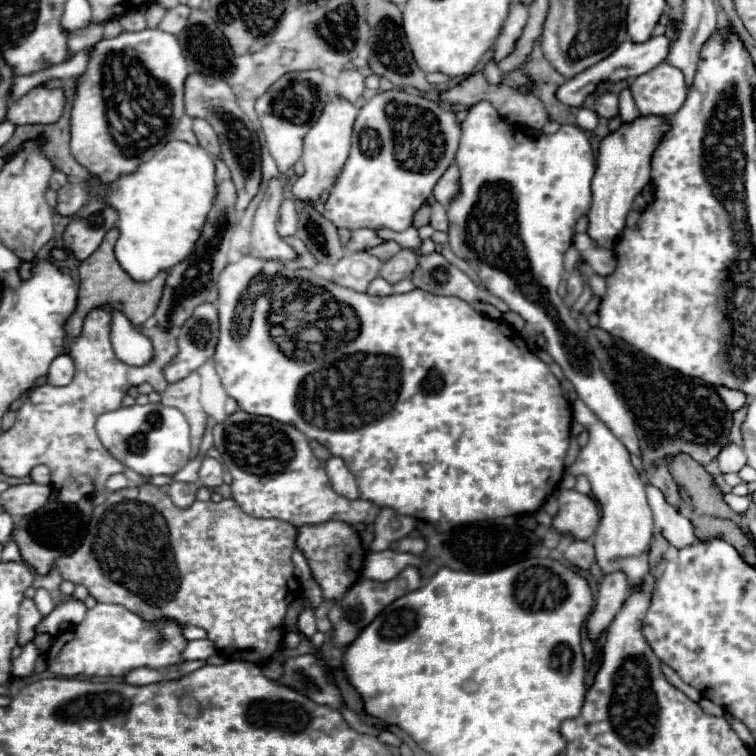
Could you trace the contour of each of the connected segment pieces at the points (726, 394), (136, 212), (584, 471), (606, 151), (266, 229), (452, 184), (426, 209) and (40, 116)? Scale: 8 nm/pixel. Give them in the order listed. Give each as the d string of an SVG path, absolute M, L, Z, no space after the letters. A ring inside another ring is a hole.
M593 327L587 333L587 339L593 355L597 355L599 363L603 365L605 375L613 381L615 389L621 393L623 401L633 413L641 447L641 465L647 483L661 489L667 503L679 509L681 495L677 483L673 481L673 475L669 473L671 459L679 453L687 453L701 463L713 461L719 449L729 443L733 411L743 407L747 403L747 397L741 391L715 387L701 379L673 371L655 359L645 357L625 341L613 339L599 327Z
M169 141L151 161L143 163L133 175L125 175L111 185L103 185L97 177L85 183L89 191L103 193L109 203L119 213L119 239L115 245L115 257L123 271L133 281L149 281L157 273L175 267L193 253L197 239L201 237L205 219L213 207L215 199L215 159L199 145L189 145L185 141Z
M581 399L573 403L573 413L575 421L589 429L589 443L567 469L589 479L591 493L601 505L601 523L593 537L597 565L605 575L623 571L631 589L637 589L649 575L649 543L653 537L653 517L645 497L645 483L641 481L637 469L631 465L625 445L593 415L593 411L589 411Z
M637 117L629 125L621 125L619 131L609 133L601 145L597 155L597 171L591 183L593 191L593 205L589 209L589 229L587 235L603 249L613 249L617 239L621 237L621 231L625 229L625 217L629 209L633 207L635 197L641 193L641 189L651 181L649 177L649 163L653 147L657 147L661 135L669 129L665 119L653 119L653 117Z
M285 177L269 179L265 197L255 211L253 229L251 229L253 255L263 257L263 259L279 259L283 263L287 263L295 257L293 249L275 231L277 211L279 211L281 201L285 199L285 185L287 185Z
M451 163L433 189L435 201L441 203L443 207L447 207L449 199L453 199L453 195L457 193L457 187L459 187L459 167L455 163Z
M423 203L417 213L413 215L413 227L423 227L423 225L429 225L429 215L431 215L431 205L429 203Z
M35 87L17 103L9 103L7 121L25 123L55 123L63 111L63 91Z

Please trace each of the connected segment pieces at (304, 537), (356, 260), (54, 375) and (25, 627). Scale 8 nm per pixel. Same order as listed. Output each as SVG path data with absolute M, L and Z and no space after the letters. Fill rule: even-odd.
M327 521L319 525L303 525L297 529L297 549L305 555L313 579L321 585L323 597L327 601L341 599L349 587L359 579L363 569L365 549L359 533L353 525L341 521Z
M357 251L343 257L333 267L333 283L353 289L353 291L367 291L369 283L379 277L381 261L373 259L373 255Z
M63 353L53 359L47 381L49 381L49 385L67 385L73 379L73 373L75 373L73 359L67 353Z
M25 599L21 603L21 611L19 611L19 645L33 641L33 637L35 637L33 629L37 623L39 623L39 611L37 611L33 599Z

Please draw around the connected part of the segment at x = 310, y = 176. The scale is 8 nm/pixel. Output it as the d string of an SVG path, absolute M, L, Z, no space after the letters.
M337 95L325 105L323 115L311 127L311 131L305 135L305 141L303 141L305 147L303 147L301 161L305 165L305 173L291 187L295 199L315 205L323 193L331 191L331 187L335 185L335 181L349 157L349 143L351 143L355 117L357 117L357 107L351 103L345 103L343 99L337 99Z

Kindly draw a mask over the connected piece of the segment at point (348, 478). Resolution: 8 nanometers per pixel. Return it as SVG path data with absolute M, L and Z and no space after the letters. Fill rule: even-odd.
M331 457L331 459L327 461L325 469L327 469L327 475L329 475L329 479L331 479L333 489L335 489L339 495L345 495L347 499L357 499L357 497L359 497L357 481L355 481L353 473L345 467L343 459Z

